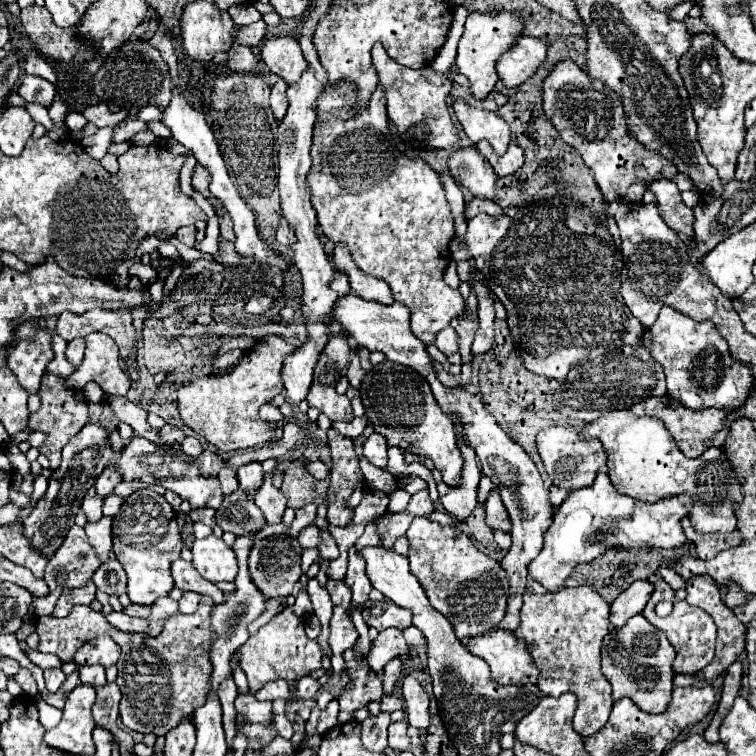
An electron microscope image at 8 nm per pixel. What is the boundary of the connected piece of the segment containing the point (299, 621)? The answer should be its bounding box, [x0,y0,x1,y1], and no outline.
[239,608,321,692]

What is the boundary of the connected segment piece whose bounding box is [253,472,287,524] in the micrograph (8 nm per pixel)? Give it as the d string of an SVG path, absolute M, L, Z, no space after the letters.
M273 472L265 474L265 480L263 480L263 486L261 490L255 494L253 502L261 508L261 512L265 514L265 520L267 524L277 524L281 522L283 518L283 512L285 512L285 504L287 504L287 498L281 490L277 490L273 484L271 484L271 476Z

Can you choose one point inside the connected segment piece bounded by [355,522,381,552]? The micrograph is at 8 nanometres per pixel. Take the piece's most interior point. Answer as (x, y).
(369, 538)

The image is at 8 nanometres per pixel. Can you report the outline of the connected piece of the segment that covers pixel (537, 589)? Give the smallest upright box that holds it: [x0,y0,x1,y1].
[515,582,611,738]

